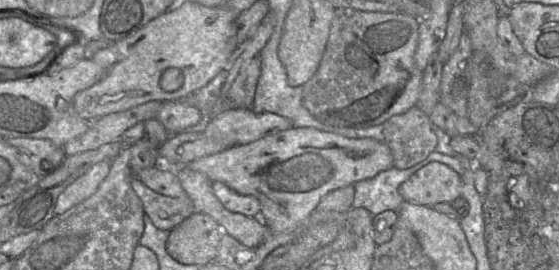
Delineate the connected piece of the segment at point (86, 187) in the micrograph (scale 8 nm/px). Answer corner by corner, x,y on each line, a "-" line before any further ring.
100,161
76,178
58,196
54,213
63,214
73,206
83,202
98,189
110,170
110,161

